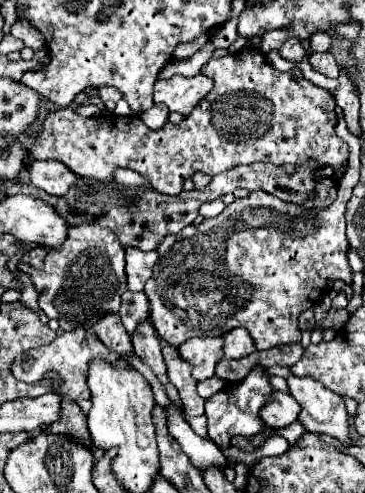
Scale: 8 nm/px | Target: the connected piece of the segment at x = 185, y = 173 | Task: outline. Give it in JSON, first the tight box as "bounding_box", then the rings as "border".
{"bounding_box":[33,47,349,195],"border":[[[247,47],[241,53],[231,53],[221,59],[211,59],[203,65],[203,75],[213,79],[213,89],[209,95],[187,115],[179,125],[165,123],[161,129],[149,129],[141,117],[115,117],[113,113],[105,113],[99,117],[83,117],[75,109],[65,107],[47,115],[43,123],[43,131],[33,143],[35,159],[55,159],[67,165],[73,173],[91,179],[91,181],[113,181],[113,173],[121,167],[129,167],[139,171],[149,179],[153,189],[165,195],[177,195],[183,191],[183,183],[195,173],[203,171],[211,177],[223,173],[235,165],[247,165],[255,161],[275,163],[285,167],[287,173],[293,173],[297,163],[315,161],[319,167],[335,167],[335,177],[339,177],[339,169],[345,165],[349,147],[343,139],[337,137],[337,113],[335,113],[335,97],[311,81],[307,81],[301,69],[291,69],[287,73],[277,71],[269,65],[267,57],[255,49]]]}

